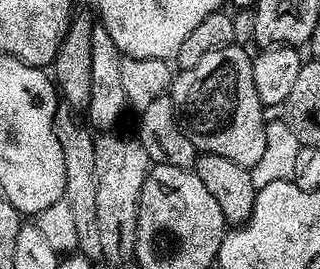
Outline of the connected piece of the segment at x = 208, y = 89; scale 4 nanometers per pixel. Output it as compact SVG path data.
M238 45L221 47L196 61L192 69L178 71L168 92L174 116L195 152L228 157L236 165L254 167L264 153L264 108L254 85L254 64Z

